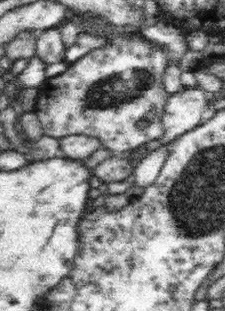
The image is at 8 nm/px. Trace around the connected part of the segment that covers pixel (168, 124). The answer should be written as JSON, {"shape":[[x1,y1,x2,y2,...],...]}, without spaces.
{"shape":[[187,88,177,91,167,99,162,117,164,134,161,143,166,144,179,135,195,129,201,123,203,111,208,108,209,97,201,88]]}

